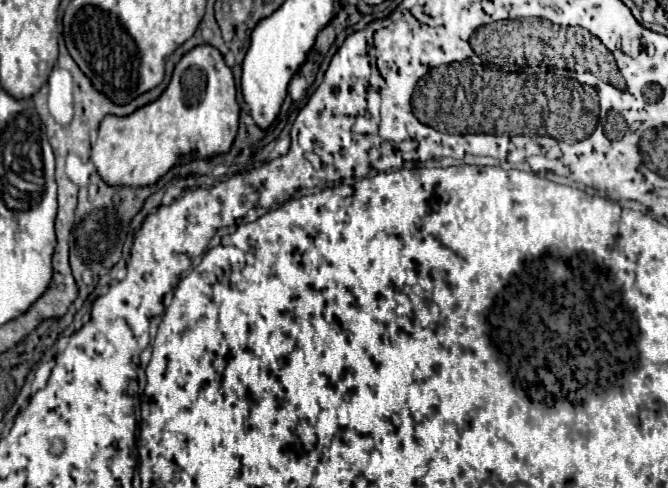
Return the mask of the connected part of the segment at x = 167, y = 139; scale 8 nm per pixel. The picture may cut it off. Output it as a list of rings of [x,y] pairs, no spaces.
[[[196,46],[176,64],[172,82],[156,102],[132,116],[106,116],[102,120],[90,160],[110,186],[150,186],[174,168],[180,156],[208,160],[228,152],[238,132],[238,114],[232,70],[214,46]]]

